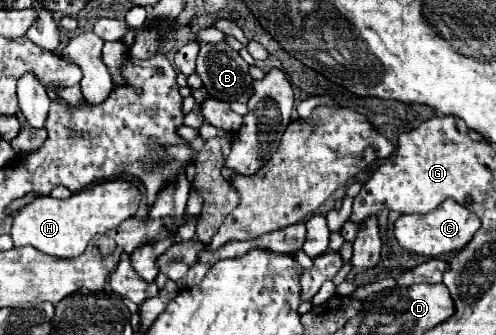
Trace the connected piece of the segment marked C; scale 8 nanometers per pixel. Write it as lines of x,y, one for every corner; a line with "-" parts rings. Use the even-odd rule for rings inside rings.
448,198
436,210
428,214
400,216
394,223
393,235
404,250
410,250
428,258
438,258
438,256
458,252
460,248
464,248
478,230
480,230
480,218
474,212
468,212
468,208

